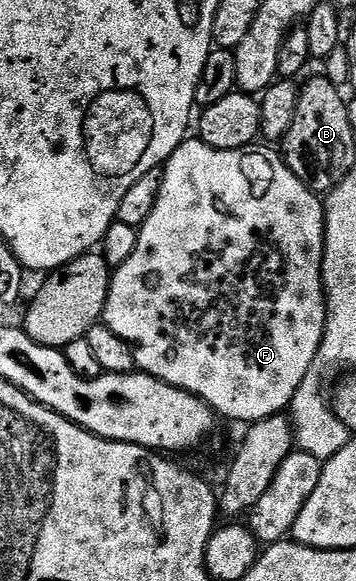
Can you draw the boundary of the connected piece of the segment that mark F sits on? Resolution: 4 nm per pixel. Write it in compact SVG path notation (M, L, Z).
M188 138L177 146L177 150L173 150L173 154L167 159L167 163L162 165L163 181L161 182L161 194L157 198L157 206L153 206L153 214L149 214L149 218L143 223L142 228L138 229L139 241L135 247L135 253L120 268L114 269L109 298L102 319L102 323L113 330L113 334L120 336L126 344L130 344L135 349L135 366L138 371L146 372L148 376L157 378L166 384L172 384L175 388L180 388L182 392L193 394L198 400L206 402L211 411L218 414L222 419L224 416L227 420L240 420L243 426L253 425L258 420L264 420L270 416L278 416L290 409L293 394L297 394L297 386L301 386L301 382L305 382L305 374L309 374L309 370L317 358L319 348L323 344L323 335L327 325L327 294L323 290L323 253L327 246L327 217L325 215L324 201L295 177L293 170L287 168L287 162L282 155L276 149L275 152L271 149L274 147L259 147L248 146L237 150L217 150L201 139Z

